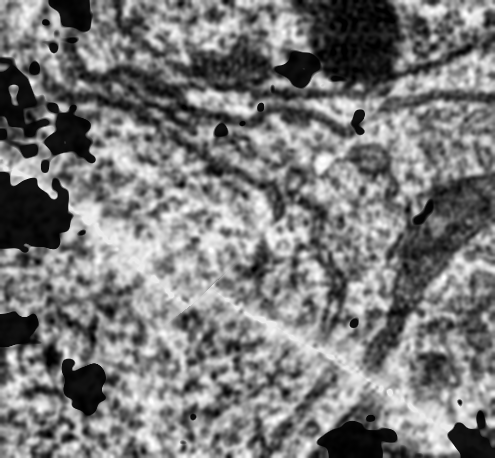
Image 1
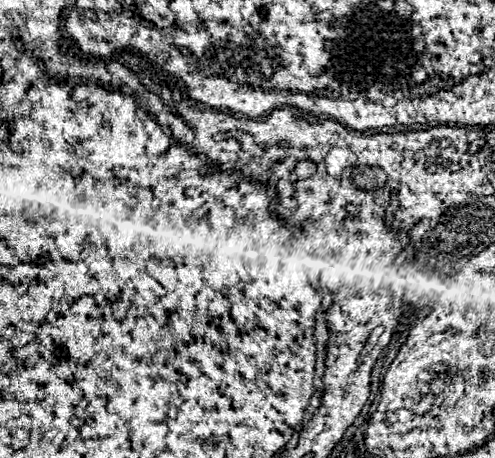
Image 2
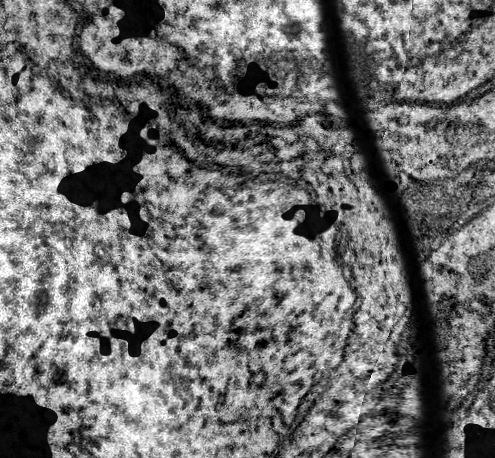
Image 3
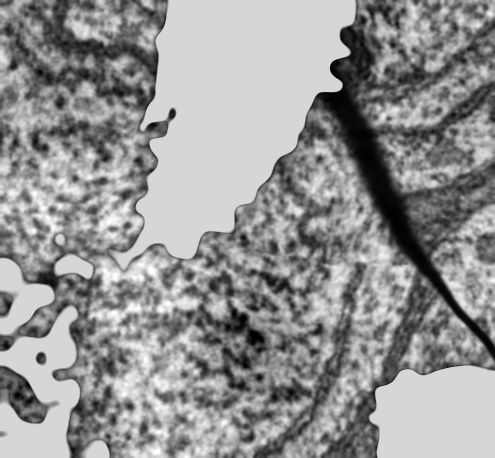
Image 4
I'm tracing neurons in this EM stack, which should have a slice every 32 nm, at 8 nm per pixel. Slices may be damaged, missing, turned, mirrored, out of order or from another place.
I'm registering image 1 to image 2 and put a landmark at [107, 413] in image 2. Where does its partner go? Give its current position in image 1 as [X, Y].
[113, 414]

